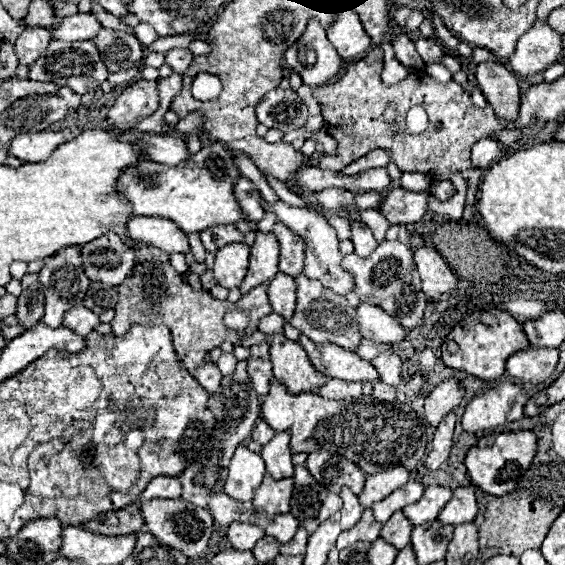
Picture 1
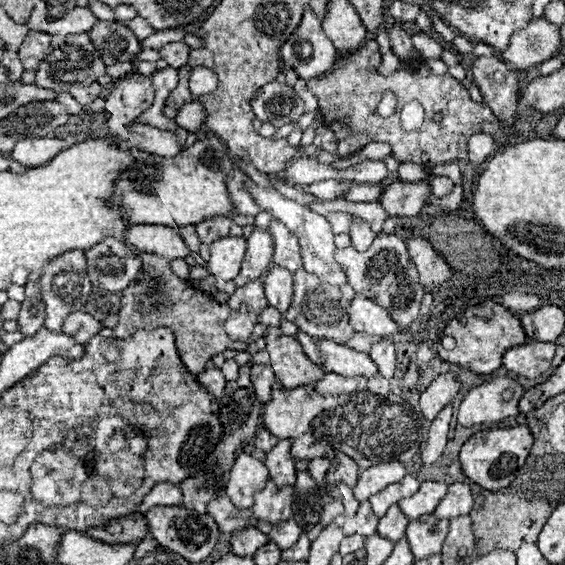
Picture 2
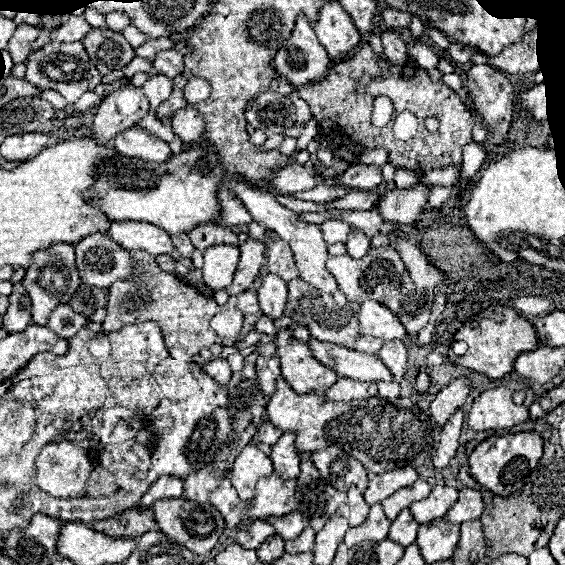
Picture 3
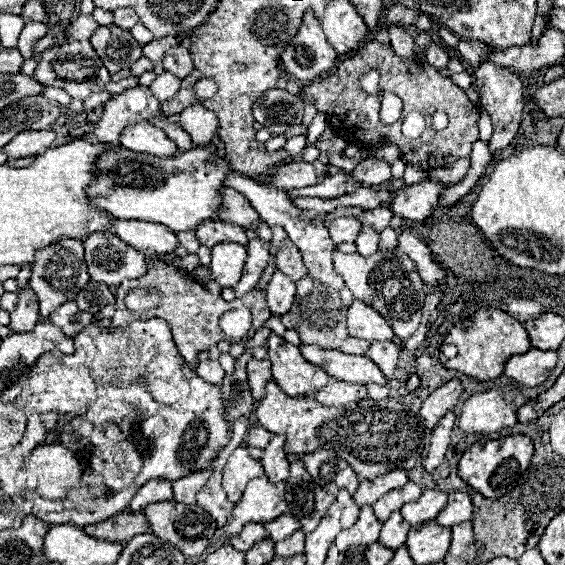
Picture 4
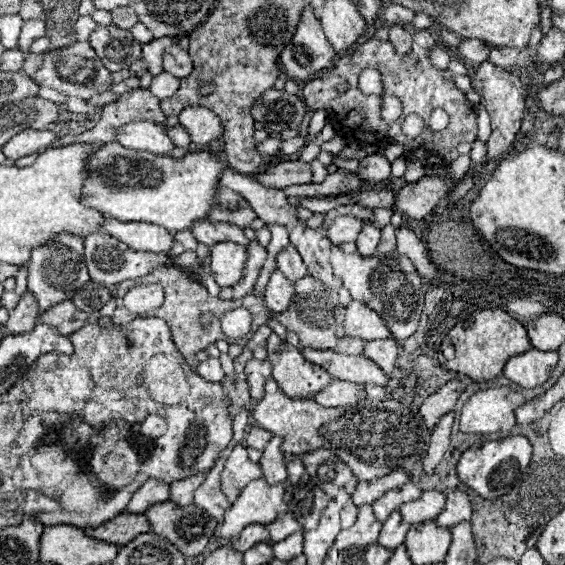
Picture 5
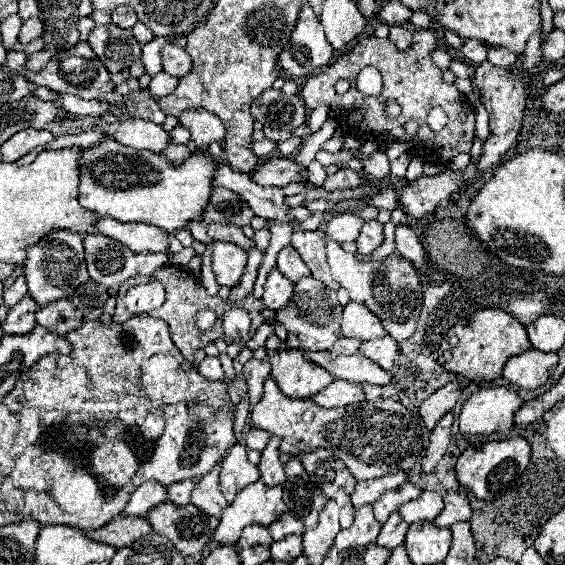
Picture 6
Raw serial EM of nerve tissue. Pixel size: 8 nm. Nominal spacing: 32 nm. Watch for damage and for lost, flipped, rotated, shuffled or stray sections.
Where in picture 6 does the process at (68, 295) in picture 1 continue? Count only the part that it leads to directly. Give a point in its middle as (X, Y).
(55, 268)

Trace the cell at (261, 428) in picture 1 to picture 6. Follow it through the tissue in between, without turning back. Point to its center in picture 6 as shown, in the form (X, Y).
(256, 439)

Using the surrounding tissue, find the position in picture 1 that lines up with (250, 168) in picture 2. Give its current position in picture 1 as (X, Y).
(253, 174)

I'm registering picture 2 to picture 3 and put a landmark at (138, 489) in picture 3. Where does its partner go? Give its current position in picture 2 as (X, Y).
(132, 497)

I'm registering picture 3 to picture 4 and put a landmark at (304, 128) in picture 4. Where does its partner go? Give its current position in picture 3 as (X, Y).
(295, 130)

